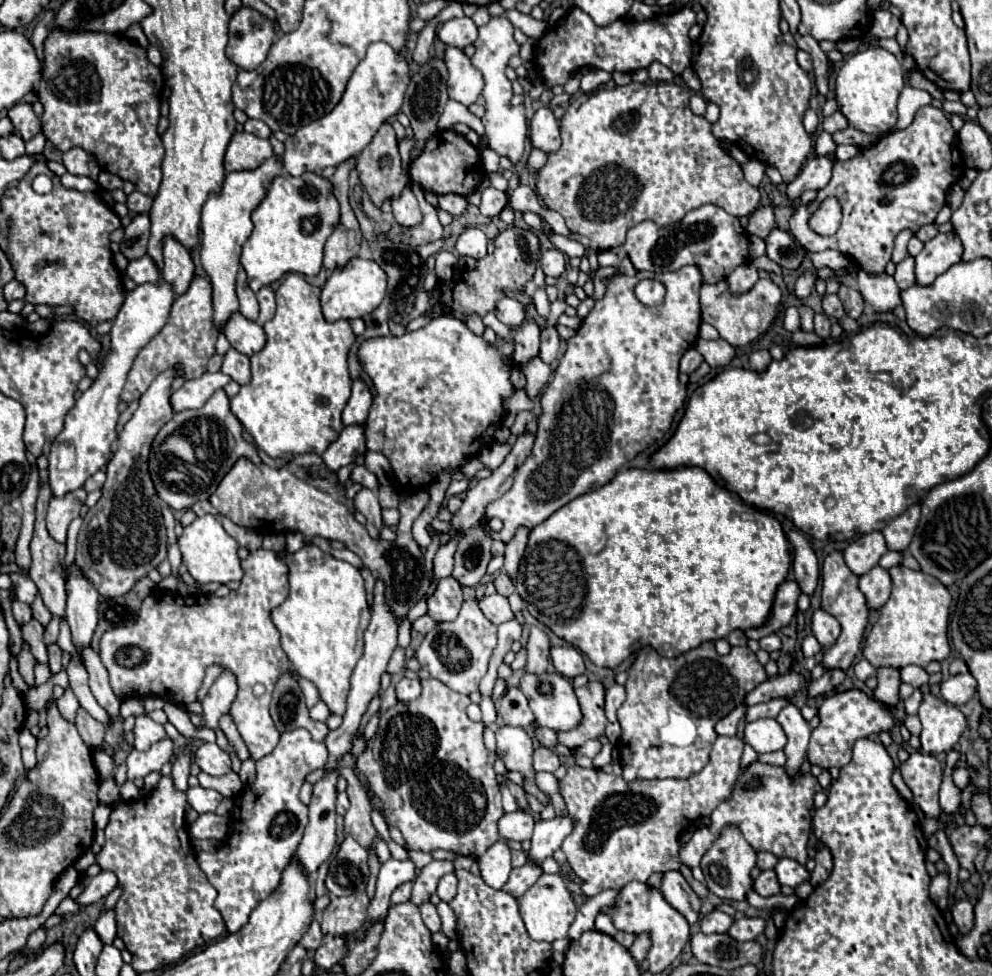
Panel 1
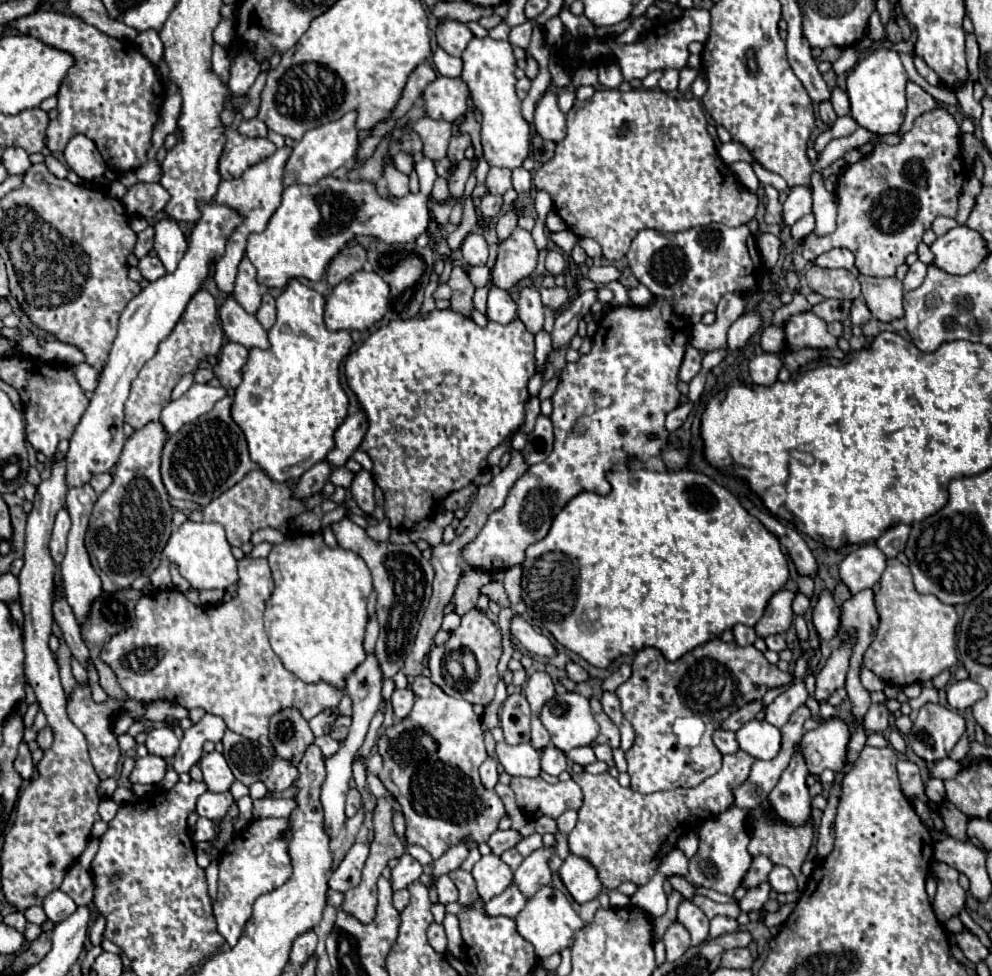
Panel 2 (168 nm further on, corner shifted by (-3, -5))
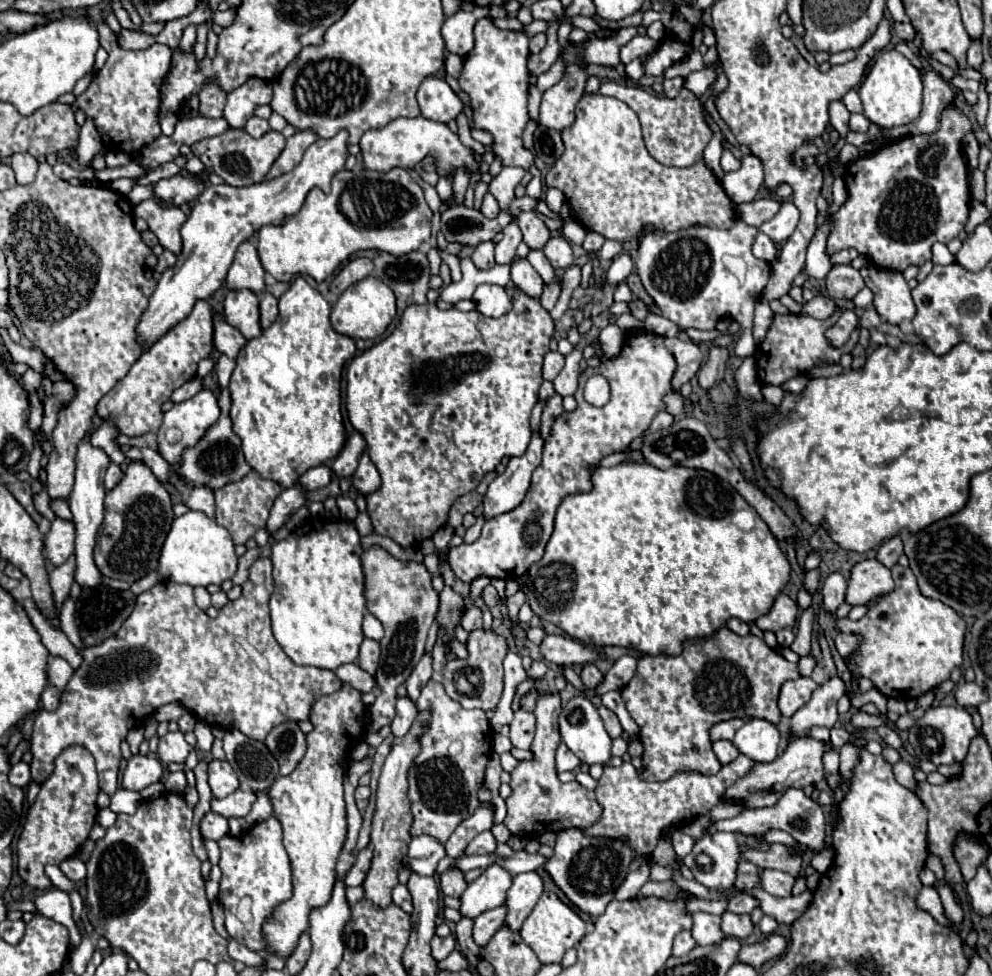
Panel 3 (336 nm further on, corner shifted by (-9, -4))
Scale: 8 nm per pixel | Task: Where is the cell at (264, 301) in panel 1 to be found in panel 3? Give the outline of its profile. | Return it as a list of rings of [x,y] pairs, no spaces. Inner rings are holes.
[[[272,293],[260,295],[260,325],[262,329],[268,329],[278,317],[278,299]]]

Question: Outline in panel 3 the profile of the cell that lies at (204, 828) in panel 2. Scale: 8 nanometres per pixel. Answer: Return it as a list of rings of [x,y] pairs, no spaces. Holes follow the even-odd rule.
[[[208,811],[200,823],[200,833],[206,839],[214,839],[220,841],[224,835],[228,835],[228,819],[222,815],[216,815],[212,811]]]

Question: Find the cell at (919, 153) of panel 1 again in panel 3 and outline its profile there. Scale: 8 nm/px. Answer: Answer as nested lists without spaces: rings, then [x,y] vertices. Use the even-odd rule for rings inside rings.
[[[954,107],[944,109],[940,115],[938,131],[930,135],[902,137],[850,163],[844,171],[848,199],[836,213],[834,229],[826,245],[826,255],[834,255],[840,249],[854,247],[860,255],[870,257],[870,261],[876,267],[904,271],[910,265],[920,267],[924,261],[928,261],[932,243],[936,241],[948,243],[950,239],[958,237],[958,233],[964,229],[964,223],[968,219],[968,203],[970,203],[968,165],[962,157],[962,135],[968,129],[970,129],[970,121],[964,115],[960,115]]]

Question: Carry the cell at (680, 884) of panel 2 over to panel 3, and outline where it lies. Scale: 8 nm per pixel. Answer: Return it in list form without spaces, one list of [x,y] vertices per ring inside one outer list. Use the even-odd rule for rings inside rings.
[[[740,861],[736,875],[738,875],[736,877],[738,891],[752,891],[754,887],[760,885],[760,869],[750,861]]]

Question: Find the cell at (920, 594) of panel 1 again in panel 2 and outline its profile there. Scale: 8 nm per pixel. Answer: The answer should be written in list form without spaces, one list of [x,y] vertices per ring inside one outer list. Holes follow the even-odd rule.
[[[896,558],[888,560],[886,572],[882,574],[880,590],[876,594],[876,610],[880,616],[880,626],[864,654],[864,666],[872,670],[878,678],[882,678],[886,684],[904,688],[914,682],[926,682],[958,662],[958,614],[954,606],[940,602],[932,594],[918,594],[914,590],[908,566],[900,564]]]

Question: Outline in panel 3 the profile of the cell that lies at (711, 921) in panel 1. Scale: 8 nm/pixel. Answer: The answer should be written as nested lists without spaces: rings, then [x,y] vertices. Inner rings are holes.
[[[726,911],[722,915],[722,925],[720,927],[722,927],[724,935],[736,937],[736,939],[748,937],[754,929],[754,925],[750,921],[750,915],[736,915],[736,913],[730,913],[730,911]]]

